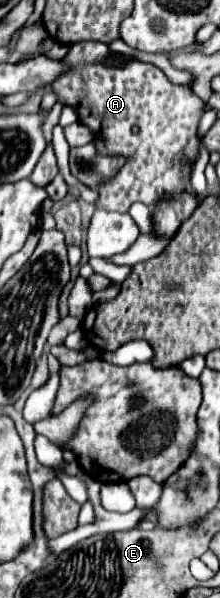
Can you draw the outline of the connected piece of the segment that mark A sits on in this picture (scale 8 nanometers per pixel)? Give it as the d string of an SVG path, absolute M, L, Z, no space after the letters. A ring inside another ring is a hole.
M77 42L71 46L65 62L71 64L71 72L63 74L57 82L53 82L53 90L61 104L75 108L79 122L91 128L95 138L105 140L105 152L107 154L121 154L127 156L127 164L119 170L119 174L105 182L99 188L99 202L97 208L109 210L109 212L127 212L133 202L143 202L149 208L155 206L155 202L163 194L171 192L183 192L189 188L189 176L191 166L199 150L197 140L197 124L201 118L203 102L193 94L187 86L175 86L167 80L167 76L153 64L147 62L129 62L125 70L109 70L107 66L101 66L101 58L109 54L107 44L97 42ZM137 126L139 132L133 134L131 128Z

